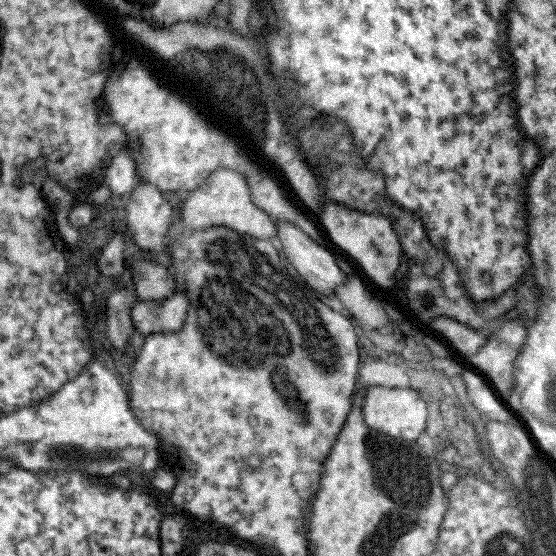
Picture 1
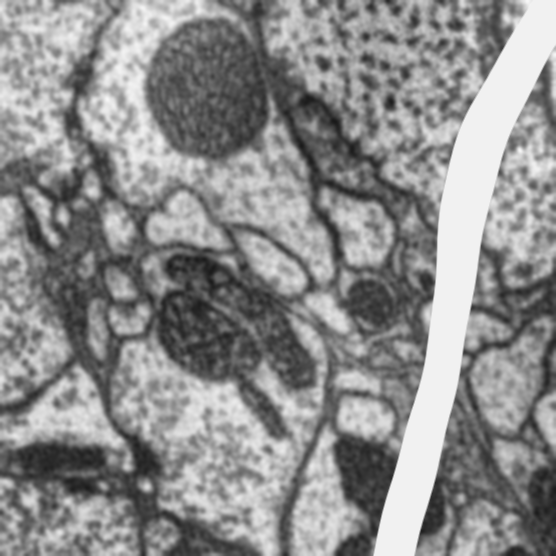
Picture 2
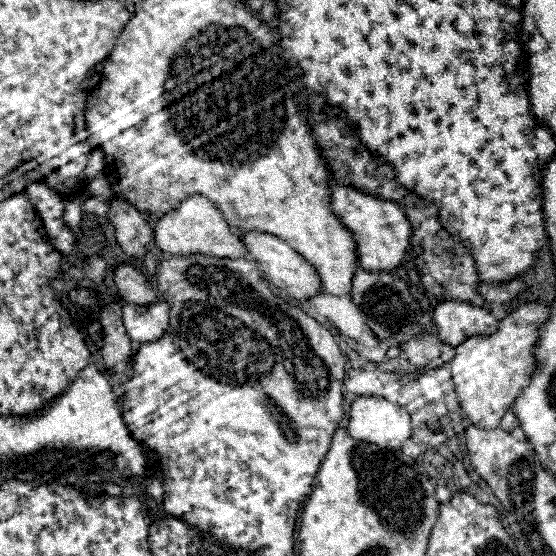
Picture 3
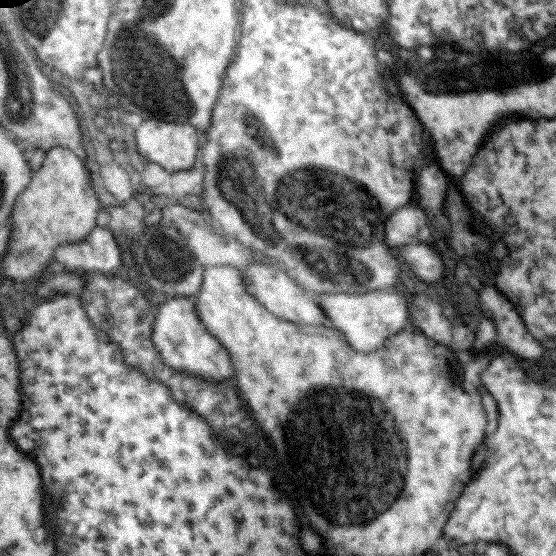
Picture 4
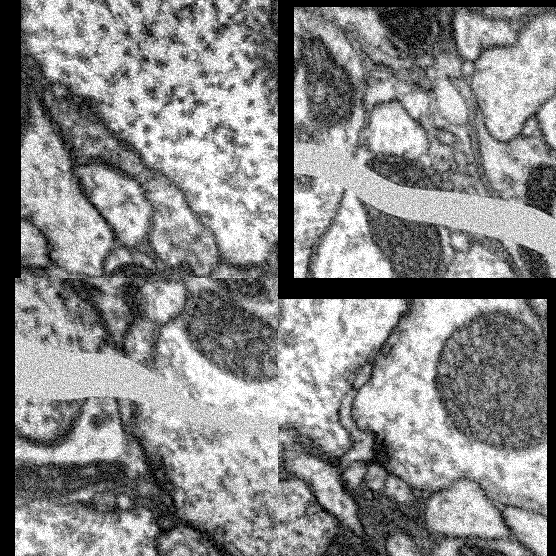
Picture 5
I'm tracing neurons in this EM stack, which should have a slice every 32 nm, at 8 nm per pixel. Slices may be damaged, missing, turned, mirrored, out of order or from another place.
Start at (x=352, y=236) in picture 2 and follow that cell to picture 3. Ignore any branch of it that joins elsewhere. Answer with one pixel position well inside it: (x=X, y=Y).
(x=383, y=234)

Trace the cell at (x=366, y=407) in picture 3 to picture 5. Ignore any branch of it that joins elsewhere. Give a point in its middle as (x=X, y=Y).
(x=393, y=131)

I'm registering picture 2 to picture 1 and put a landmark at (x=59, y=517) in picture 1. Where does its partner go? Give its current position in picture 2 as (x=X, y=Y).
(x=41, y=520)

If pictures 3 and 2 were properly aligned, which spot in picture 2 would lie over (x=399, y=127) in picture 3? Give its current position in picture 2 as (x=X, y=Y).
(x=377, y=119)

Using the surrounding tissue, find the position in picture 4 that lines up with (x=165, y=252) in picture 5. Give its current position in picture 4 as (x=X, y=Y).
(x=138, y=299)

